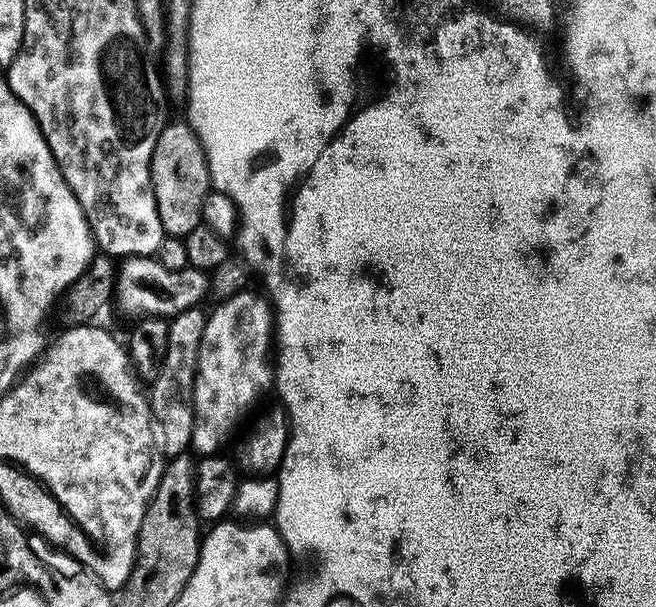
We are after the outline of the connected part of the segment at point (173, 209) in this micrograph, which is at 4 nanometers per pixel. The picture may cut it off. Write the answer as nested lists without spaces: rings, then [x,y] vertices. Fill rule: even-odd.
[[[165,123],[162,134],[154,146],[150,162],[150,178],[154,190],[154,202],[158,206],[158,222],[162,222],[165,236],[188,236],[202,223],[202,201],[210,191],[208,163],[200,139],[192,131],[191,124]]]

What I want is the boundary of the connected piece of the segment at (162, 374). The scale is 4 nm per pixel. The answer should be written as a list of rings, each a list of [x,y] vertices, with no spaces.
[[[199,307],[188,308],[182,314],[173,316],[167,321],[168,337],[162,370],[158,370],[158,378],[150,384],[154,448],[164,458],[183,456],[192,448],[192,435],[196,421],[196,411],[192,409],[192,395],[196,385],[198,350],[202,346],[206,319],[205,313],[202,314],[200,311]]]

